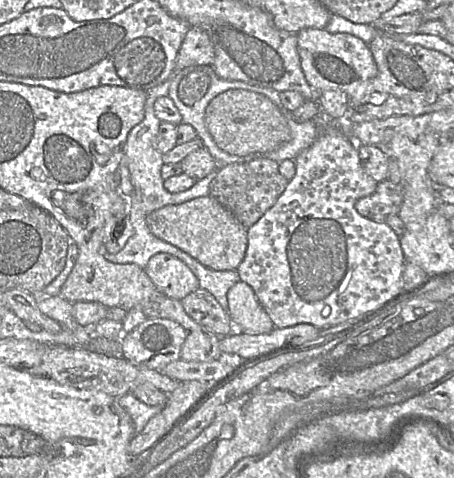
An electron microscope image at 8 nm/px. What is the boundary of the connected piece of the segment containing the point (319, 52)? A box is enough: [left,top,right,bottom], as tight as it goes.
[296,28,378,95]

